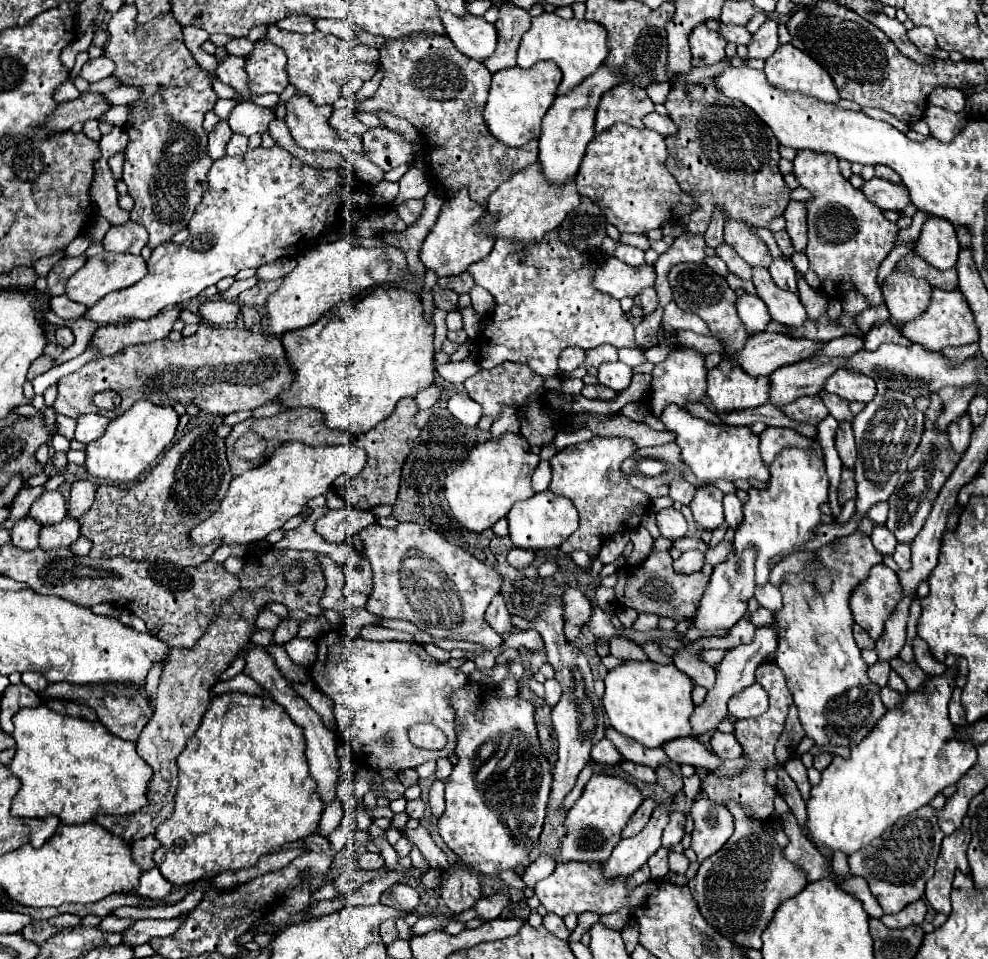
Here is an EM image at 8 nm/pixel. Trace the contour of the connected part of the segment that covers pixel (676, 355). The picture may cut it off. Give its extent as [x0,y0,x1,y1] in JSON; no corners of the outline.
[648,348,706,416]

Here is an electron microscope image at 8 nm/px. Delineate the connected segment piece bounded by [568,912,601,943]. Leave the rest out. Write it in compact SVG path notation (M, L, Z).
M585 912L579 915L577 927L570 935L568 943L580 941L582 936L586 932L589 932L591 927L600 920L600 917L600 915L591 912Z

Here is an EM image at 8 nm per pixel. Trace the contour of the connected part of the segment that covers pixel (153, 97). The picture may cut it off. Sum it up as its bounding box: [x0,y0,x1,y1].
[104,4,218,248]

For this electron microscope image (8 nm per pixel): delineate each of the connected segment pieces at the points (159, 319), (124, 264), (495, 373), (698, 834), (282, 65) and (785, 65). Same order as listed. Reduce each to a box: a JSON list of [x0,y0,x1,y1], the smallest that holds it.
[[90,306,182,358],[66,252,148,308],[464,362,544,418],[692,798,734,862],[244,38,288,96],[764,44,840,102]]

